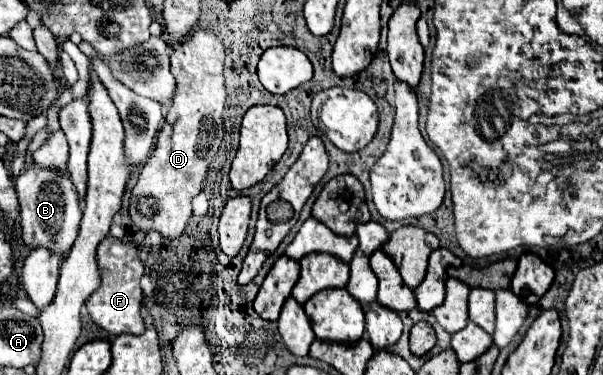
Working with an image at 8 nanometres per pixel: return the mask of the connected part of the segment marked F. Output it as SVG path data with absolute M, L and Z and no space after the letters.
M106 236L98 244L98 270L102 284L100 288L86 300L86 308L94 320L96 326L106 330L112 336L118 334L142 334L144 332L144 320L140 314L142 308L142 288L140 278L144 274L144 266L138 260L138 252L132 244L122 242L114 236Z

